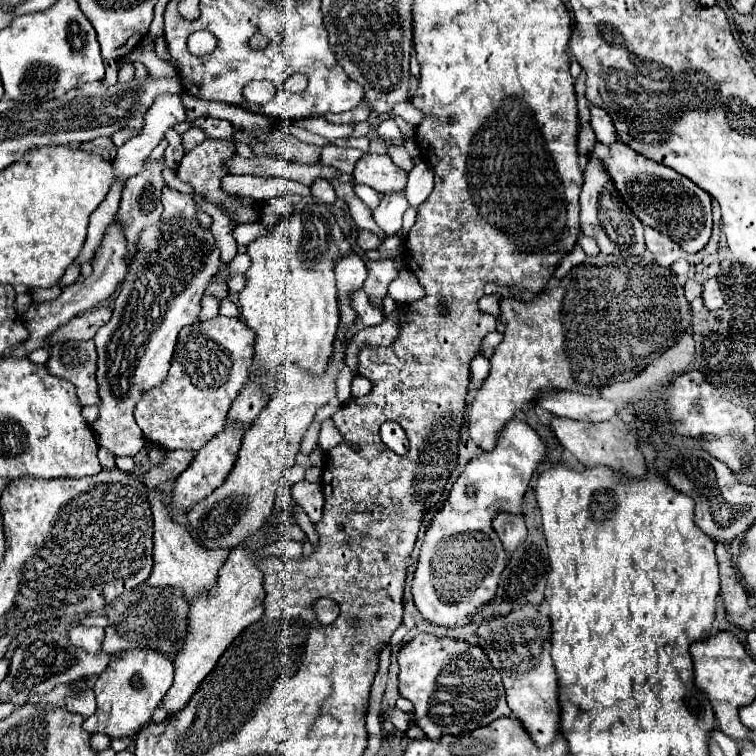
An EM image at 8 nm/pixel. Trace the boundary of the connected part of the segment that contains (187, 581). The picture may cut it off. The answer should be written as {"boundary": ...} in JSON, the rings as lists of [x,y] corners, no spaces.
{"boundary":[[[155,491],[149,495],[151,509],[153,509],[153,521],[155,521],[155,535],[153,535],[153,571],[151,577],[141,585],[142,591],[148,587],[163,587],[163,585],[175,585],[181,587],[185,597],[193,597],[193,593],[201,593],[201,589],[209,589],[213,585],[213,577],[217,577],[219,567],[225,563],[229,557],[227,549],[201,549],[189,531],[181,527],[173,517],[169,517],[169,505],[161,501],[161,493]]]}

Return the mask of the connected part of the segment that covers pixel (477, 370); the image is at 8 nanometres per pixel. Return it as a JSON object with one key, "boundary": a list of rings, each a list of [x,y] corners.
{"boundary":[[[481,353],[481,355],[477,355],[477,357],[471,361],[471,387],[469,387],[469,403],[475,400],[479,390],[479,385],[487,379],[489,369],[491,369],[491,363],[489,363],[487,353]]]}

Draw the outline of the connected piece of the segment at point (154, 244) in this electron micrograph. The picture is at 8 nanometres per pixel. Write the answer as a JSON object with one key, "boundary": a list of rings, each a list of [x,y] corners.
{"boundary":[[[163,187],[161,201],[165,207],[161,225],[149,227],[145,229],[145,233],[141,233],[141,249],[137,257],[133,257],[125,281],[121,283],[121,291],[115,299],[111,321],[103,325],[95,335],[95,345],[99,353],[97,383],[101,405],[99,419],[91,425],[91,429],[95,433],[97,443],[109,449],[113,455],[137,455],[143,449],[145,437],[133,419],[133,409],[141,399],[141,393],[145,393],[145,389],[151,389],[153,385],[159,385],[165,379],[165,373],[169,371],[169,361],[173,357],[173,347],[177,343],[177,335],[183,327],[197,323],[203,293],[211,277],[219,269],[219,249],[215,245],[211,231],[203,231],[197,225],[197,207],[191,195],[175,193],[173,189]]]}

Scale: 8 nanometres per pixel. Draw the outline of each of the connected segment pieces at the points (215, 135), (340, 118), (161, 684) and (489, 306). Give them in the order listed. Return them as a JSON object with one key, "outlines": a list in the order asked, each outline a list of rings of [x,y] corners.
{"outlines":[[[[197,117],[193,121],[183,121],[179,125],[175,125],[175,131],[179,135],[183,135],[189,127],[201,127],[205,131],[207,137],[213,139],[229,139],[232,137],[235,129],[227,120],[216,119],[212,117]]],[[[361,101],[361,103],[363,103],[363,105],[357,105],[357,107],[353,107],[351,111],[345,111],[345,113],[341,113],[341,115],[329,113],[327,121],[329,121],[329,123],[337,123],[337,125],[341,125],[341,123],[361,123],[361,121],[367,121],[369,115],[371,115],[371,109],[369,109],[369,105],[367,105],[365,101]]],[[[149,647],[121,651],[121,657],[111,657],[107,669],[95,679],[93,691],[97,695],[97,713],[85,719],[83,727],[87,731],[101,731],[109,737],[129,737],[151,719],[171,683],[173,663],[165,653],[157,653],[157,649]]],[[[485,295],[479,301],[479,309],[483,313],[493,313],[497,317],[499,315],[499,301],[501,301],[501,295]]]]}

